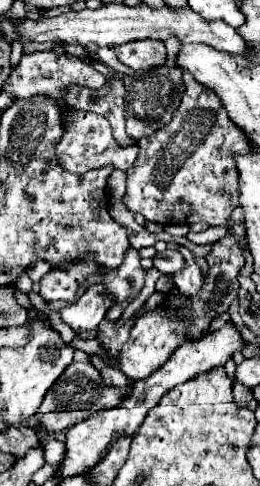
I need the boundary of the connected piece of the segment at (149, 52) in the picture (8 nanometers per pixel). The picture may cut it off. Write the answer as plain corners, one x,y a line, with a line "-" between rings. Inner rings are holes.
140,40
116,46
116,56
122,64
130,66
132,70
146,70
154,64
166,62
166,48
160,40

